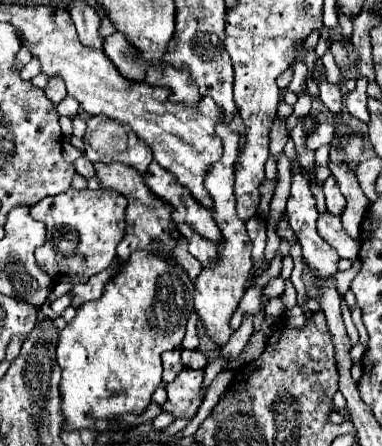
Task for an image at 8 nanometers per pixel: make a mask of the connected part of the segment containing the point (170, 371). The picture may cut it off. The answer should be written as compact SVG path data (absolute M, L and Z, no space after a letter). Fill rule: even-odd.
M166 351L162 355L162 363L164 363L164 383L174 381L174 377L178 375L178 371L184 367L180 361L180 351Z

